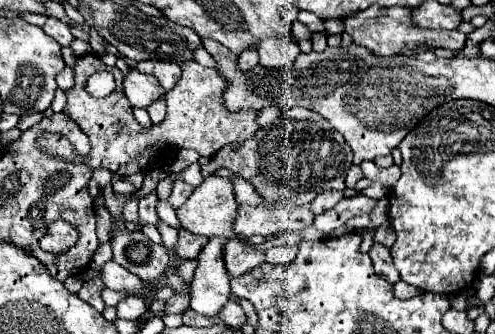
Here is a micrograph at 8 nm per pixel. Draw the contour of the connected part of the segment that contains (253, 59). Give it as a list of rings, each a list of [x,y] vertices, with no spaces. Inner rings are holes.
[[[251,48],[251,50],[247,50],[247,52],[243,52],[243,54],[239,56],[237,66],[239,66],[239,70],[241,70],[241,72],[251,72],[251,70],[257,66],[257,62],[259,62],[257,50],[255,50],[255,48]]]

